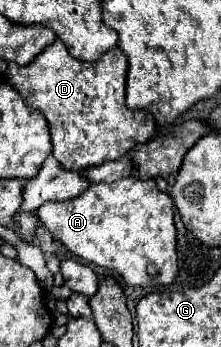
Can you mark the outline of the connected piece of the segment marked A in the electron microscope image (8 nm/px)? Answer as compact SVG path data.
M128 176L112 184L92 184L86 192L66 202L46 202L36 210L36 216L72 254L84 262L94 262L116 272L128 286L166 286L172 284L178 276L172 204L172 198L156 188L156 180L140 180L136 176Z

